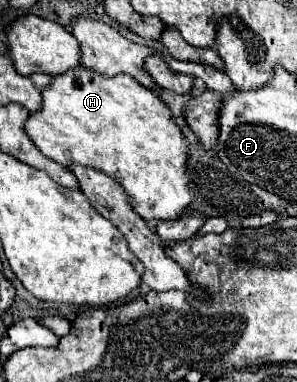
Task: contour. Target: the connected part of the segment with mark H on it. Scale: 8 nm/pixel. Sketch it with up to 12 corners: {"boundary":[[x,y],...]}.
{"boundary":[[53,77],[25,131],[117,177],[145,221],[191,205],[189,143],[131,77]]}

